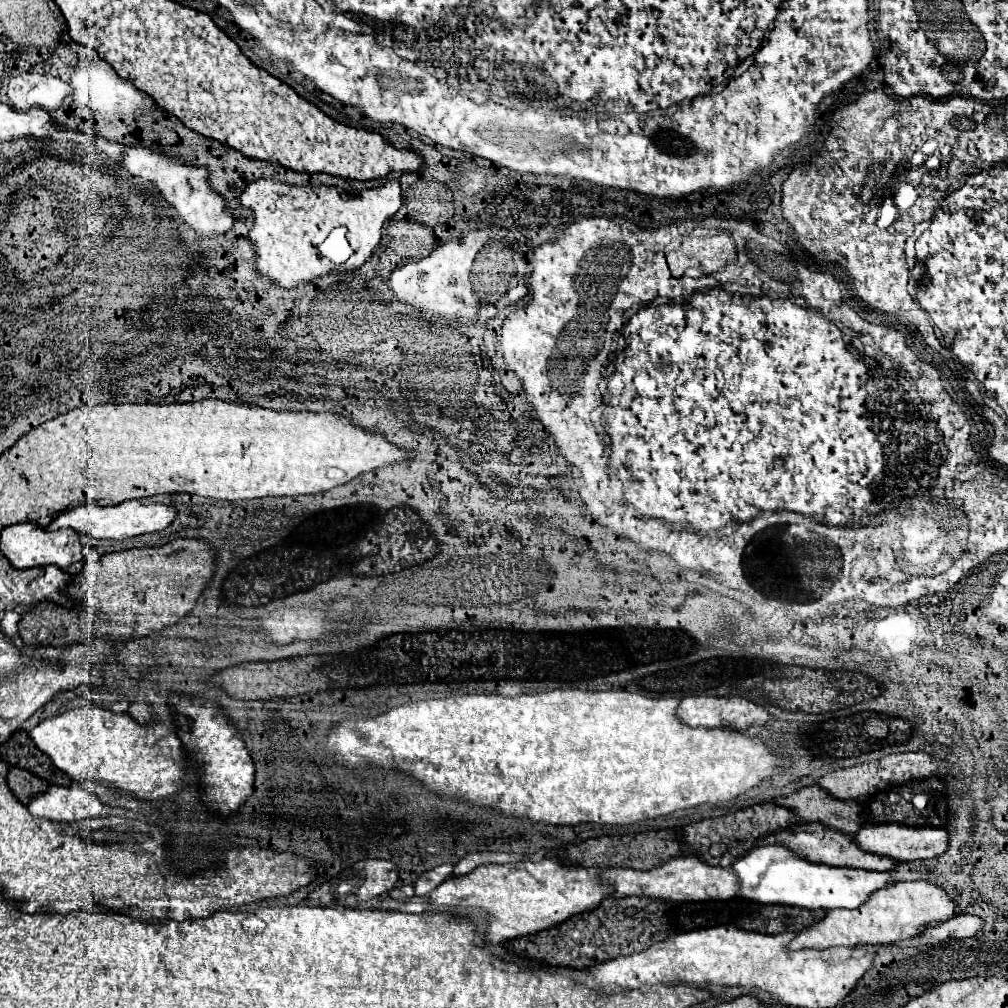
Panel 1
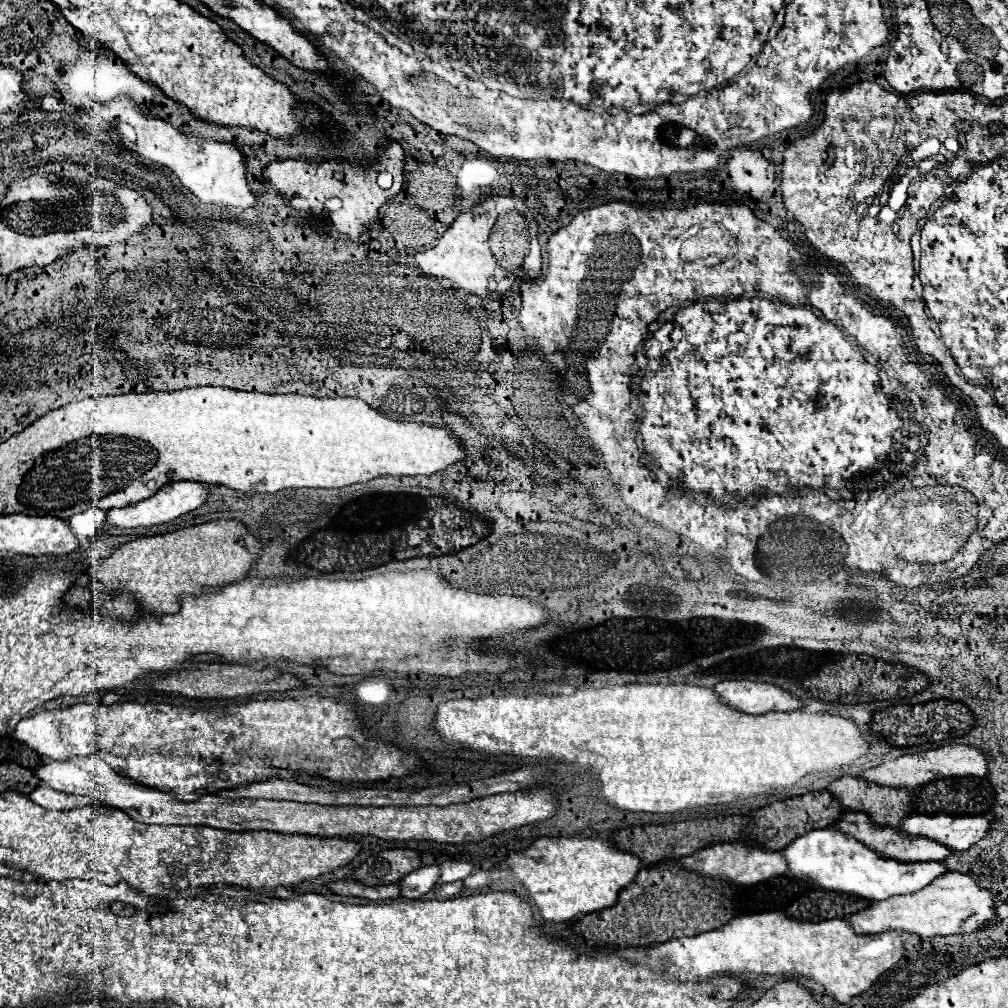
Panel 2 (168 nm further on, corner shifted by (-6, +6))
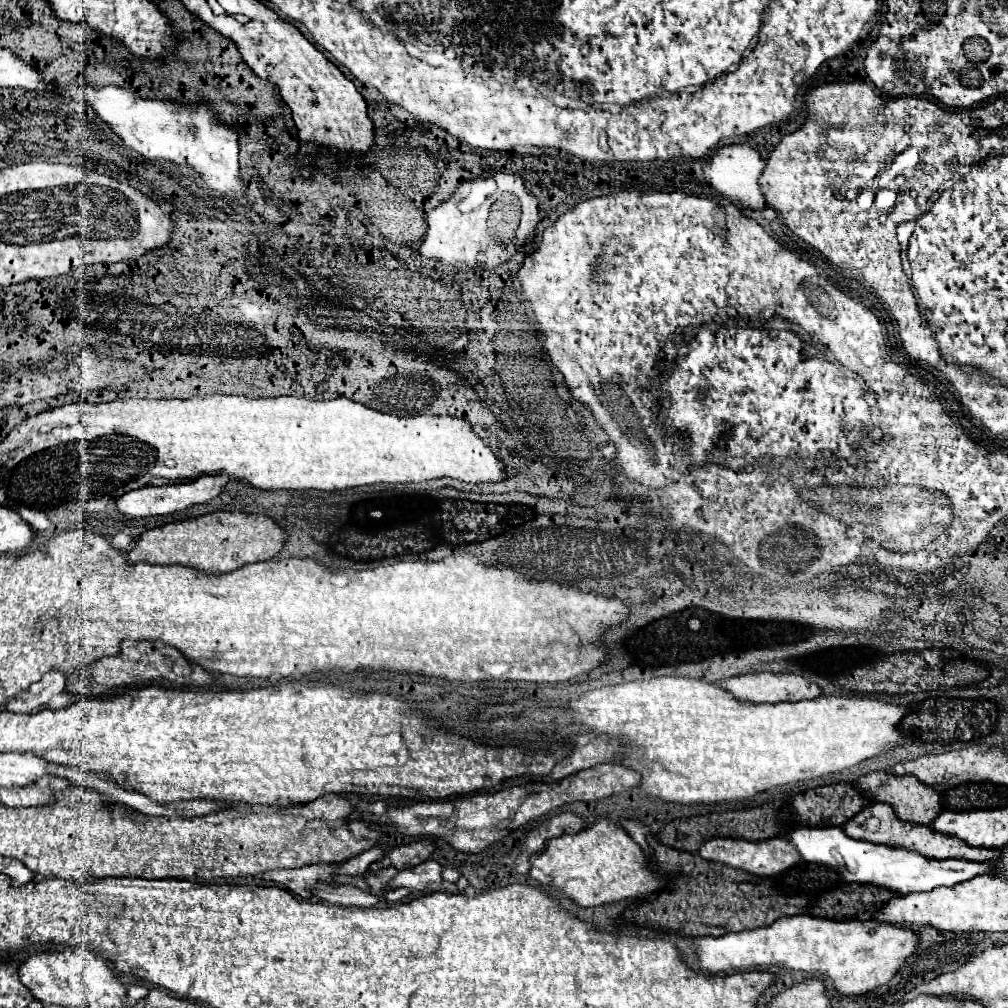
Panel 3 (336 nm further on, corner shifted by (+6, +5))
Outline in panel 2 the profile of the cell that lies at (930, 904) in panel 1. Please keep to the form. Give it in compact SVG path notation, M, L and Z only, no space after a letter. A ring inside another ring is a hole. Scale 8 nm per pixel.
M948 871L916 893L894 895L886 901L870 903L868 907L846 915L844 919L850 923L856 935L874 935L890 929L898 933L914 933L920 937L970 933L994 919L994 897L988 891L980 889L968 875Z

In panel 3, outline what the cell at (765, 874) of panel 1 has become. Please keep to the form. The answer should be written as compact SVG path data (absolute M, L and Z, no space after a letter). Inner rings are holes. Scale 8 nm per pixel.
M802 826L790 834L790 842L798 848L804 862L836 868L840 872L840 878L846 882L876 884L900 894L928 892L938 886L954 886L982 874L996 876L996 864L992 862L970 862L960 858L934 860L906 848L892 848L884 844L854 840L846 836L846 832L840 826L814 826L814 828Z

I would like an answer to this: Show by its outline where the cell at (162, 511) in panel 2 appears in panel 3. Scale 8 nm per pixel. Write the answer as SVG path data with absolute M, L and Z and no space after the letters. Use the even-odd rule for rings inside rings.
M198 476L196 480L190 480L190 482L182 482L182 484L174 484L174 486L144 486L140 490L132 490L124 496L120 496L116 500L118 504L118 510L126 516L132 516L132 518L144 518L144 516L158 516L158 514L174 514L174 512L180 512L188 506L194 506L194 504L200 504L200 502L208 502L212 498L216 498L224 486L228 482L232 482L234 476Z

